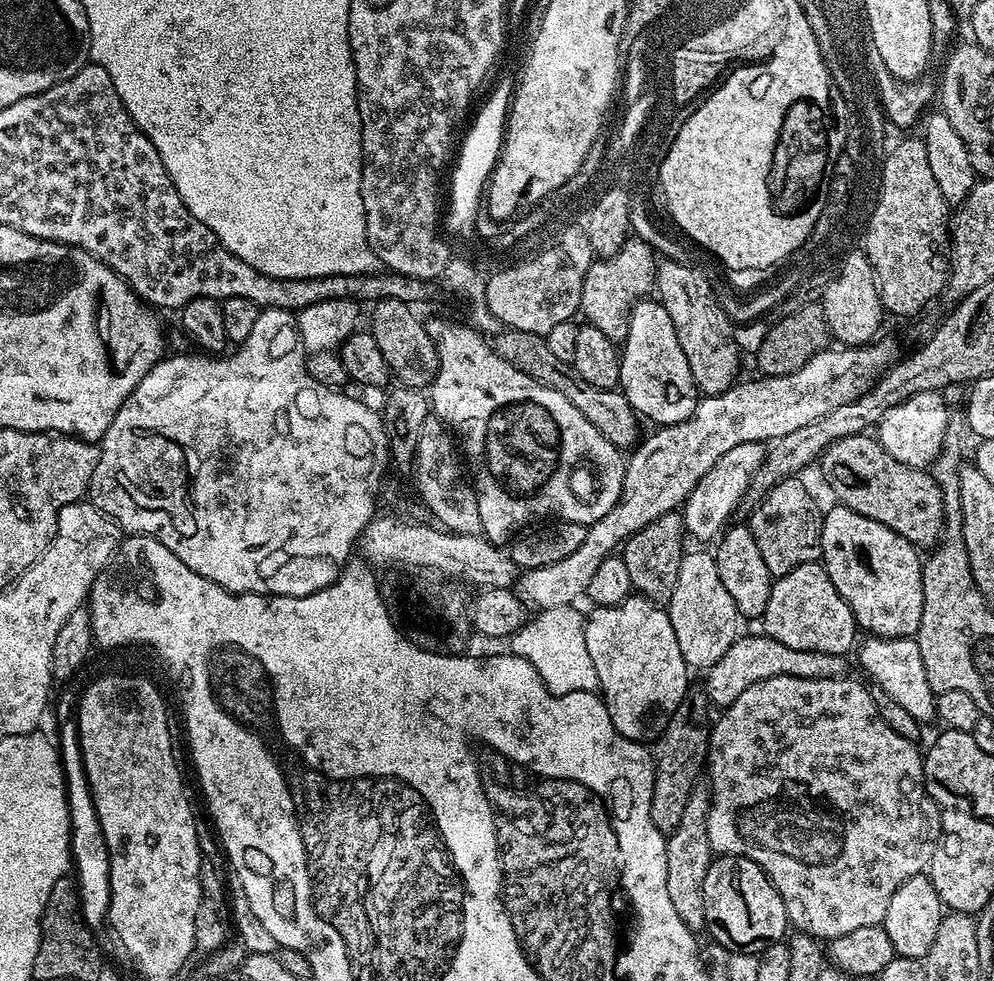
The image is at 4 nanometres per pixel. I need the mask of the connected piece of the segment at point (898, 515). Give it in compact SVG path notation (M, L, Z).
M871 435L835 440L818 461L828 488L845 508L854 510L874 522L882 522L894 534L906 538L917 550L936 547L944 531L944 503L931 471L906 466L890 454Z

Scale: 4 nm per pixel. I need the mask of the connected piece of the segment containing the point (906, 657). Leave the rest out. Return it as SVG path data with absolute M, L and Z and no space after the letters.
M869 635L867 639L864 645L859 645L860 664L872 675L871 683L890 694L890 698L894 698L894 702L899 702L915 720L935 721L937 693L933 692L926 678L926 666L922 666L922 650L918 650L915 639L907 636L886 638L873 635Z

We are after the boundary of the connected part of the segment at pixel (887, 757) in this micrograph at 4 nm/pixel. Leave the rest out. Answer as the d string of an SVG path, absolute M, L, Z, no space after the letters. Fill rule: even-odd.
M779 676L754 682L750 690L742 690L732 705L717 715L720 716L717 720L715 717L708 737L706 776L709 776L707 779L712 790L708 829L713 853L745 856L754 861L772 879L773 886L786 906L789 925L795 931L810 934L821 942L842 938L842 934L862 930L862 926L883 925L886 906L890 906L894 890L898 890L906 878L921 875L930 860L930 843L924 838L920 804L914 800L923 791L924 785L924 757L921 749L916 749L917 745L902 734L890 730L888 723L878 714L878 706L874 706L871 691L867 687L864 689L858 681L848 679Z

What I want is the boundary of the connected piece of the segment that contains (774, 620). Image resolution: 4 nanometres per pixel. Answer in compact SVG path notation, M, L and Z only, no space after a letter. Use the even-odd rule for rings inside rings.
M820 562L798 566L794 570L790 570L790 574L779 577L773 583L770 590L770 602L766 602L762 623L764 623L763 631L767 635L773 636L778 642L782 642L782 646L790 646L794 650L812 650L822 654L844 656L851 650L852 643L854 643L853 648L857 643L858 625L854 614L848 603L842 598L842 594L838 594L834 582L830 582L828 571Z

